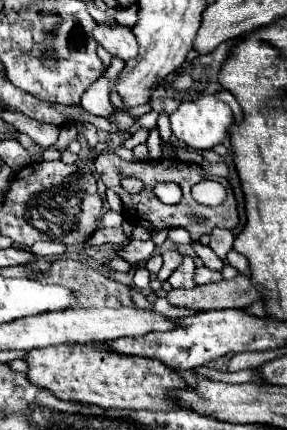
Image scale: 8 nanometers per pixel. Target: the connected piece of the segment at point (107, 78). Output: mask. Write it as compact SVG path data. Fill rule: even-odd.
M113 58L109 68L105 70L105 74L81 96L81 106L87 112L97 114L97 116L111 116L115 112L115 108L109 100L109 94L115 88L115 82L117 82L123 66L125 66L125 62L121 62L119 58Z

